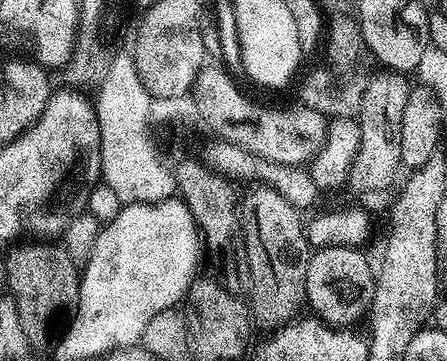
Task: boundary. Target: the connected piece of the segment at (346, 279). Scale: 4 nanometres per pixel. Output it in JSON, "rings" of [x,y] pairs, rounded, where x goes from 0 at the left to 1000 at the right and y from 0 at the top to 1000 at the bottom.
{"rings":[[[716,687],[696,706],[687,737],[685,839],[691,861],[720,895],[740,903],[792,903],[801,884],[817,878],[837,831],[837,770],[841,753],[819,723],[819,709],[801,687]]]}

